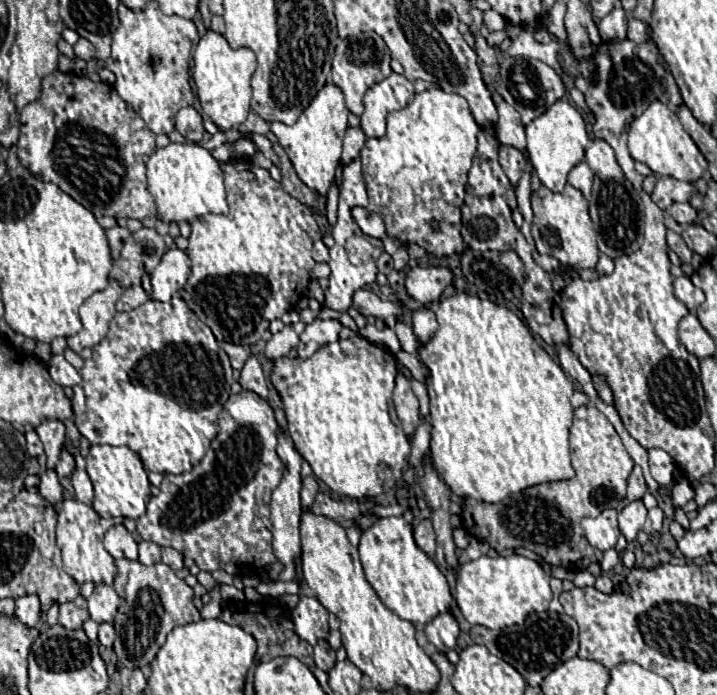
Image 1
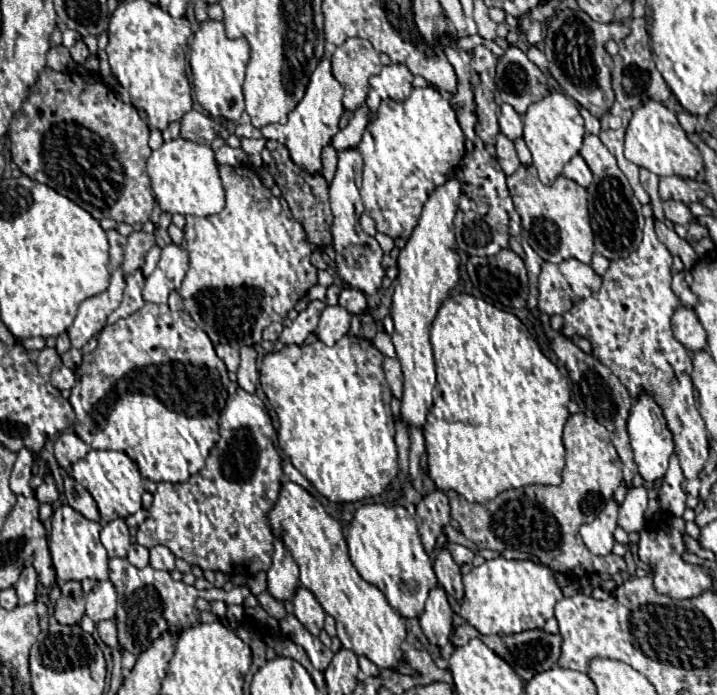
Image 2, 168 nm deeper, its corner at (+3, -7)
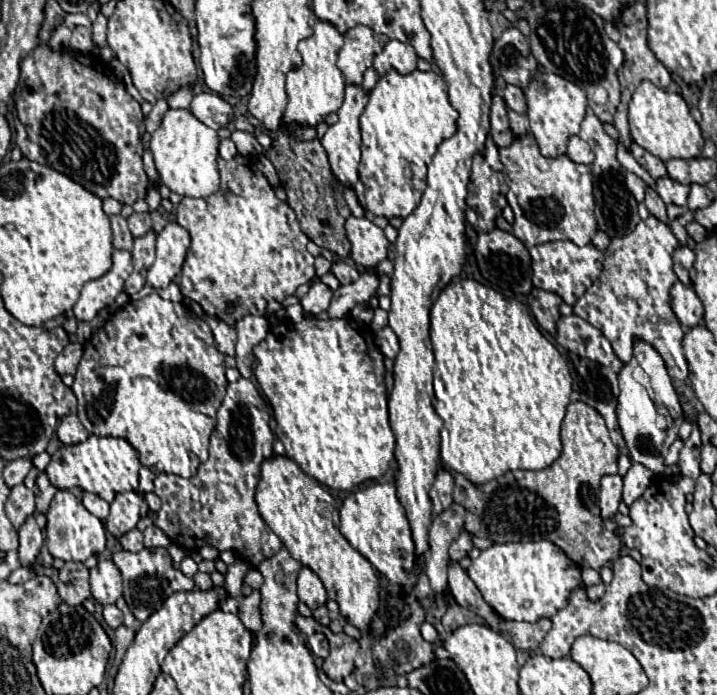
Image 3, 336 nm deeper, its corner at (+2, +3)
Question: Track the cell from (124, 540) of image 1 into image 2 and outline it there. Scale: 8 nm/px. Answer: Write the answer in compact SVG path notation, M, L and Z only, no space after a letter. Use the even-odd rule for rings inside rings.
M114 519L112 523L106 523L100 531L102 545L108 551L108 557L126 557L130 541L130 529L126 525L126 519Z

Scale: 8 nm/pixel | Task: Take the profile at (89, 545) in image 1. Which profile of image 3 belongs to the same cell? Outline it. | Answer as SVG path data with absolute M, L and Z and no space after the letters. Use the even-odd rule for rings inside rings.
M57 491L51 507L47 511L47 549L53 557L63 561L79 561L85 563L91 555L103 557L105 555L105 527L101 519L91 515L81 499L77 499L69 491Z

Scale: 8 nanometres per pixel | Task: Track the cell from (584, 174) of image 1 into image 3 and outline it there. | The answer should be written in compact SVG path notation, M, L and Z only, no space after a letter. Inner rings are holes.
M577 135L571 137L569 147L567 147L567 157L575 163L583 163L583 165L591 165L593 163L593 151L589 149L589 145L585 141L581 141Z

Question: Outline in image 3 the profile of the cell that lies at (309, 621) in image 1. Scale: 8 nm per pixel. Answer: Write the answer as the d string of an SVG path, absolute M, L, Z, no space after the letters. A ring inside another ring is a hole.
M303 567L299 571L297 593L299 593L299 601L303 601L311 611L315 611L317 607L327 603L327 595L325 595L325 587L323 587L321 579L307 567Z

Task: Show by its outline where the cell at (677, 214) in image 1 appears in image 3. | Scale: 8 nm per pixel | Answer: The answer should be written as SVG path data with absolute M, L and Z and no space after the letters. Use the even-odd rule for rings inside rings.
M669 177L657 179L657 193L665 201L665 205L687 205L689 187L671 181Z

